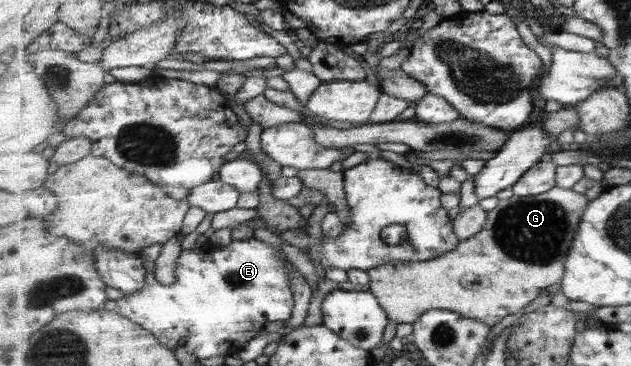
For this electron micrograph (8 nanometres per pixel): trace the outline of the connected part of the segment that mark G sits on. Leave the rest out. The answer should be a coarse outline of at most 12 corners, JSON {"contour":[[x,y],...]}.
{"contour":[[513,194],[430,261],[371,267],[388,319],[491,326],[562,282],[589,202]]}

